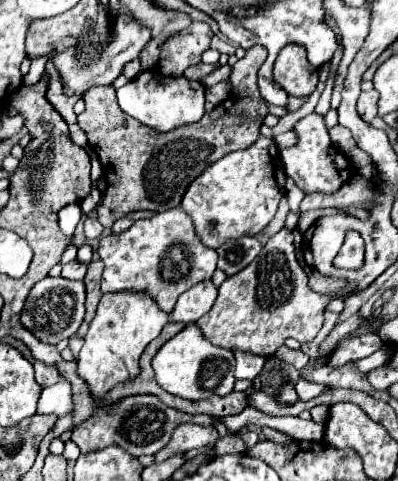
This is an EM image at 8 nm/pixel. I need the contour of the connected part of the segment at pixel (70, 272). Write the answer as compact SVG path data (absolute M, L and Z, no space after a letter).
M73 259L73 261L69 261L69 263L63 265L61 277L65 277L65 279L83 279L85 273L87 273L87 265L81 263L81 261L77 261L77 259Z

